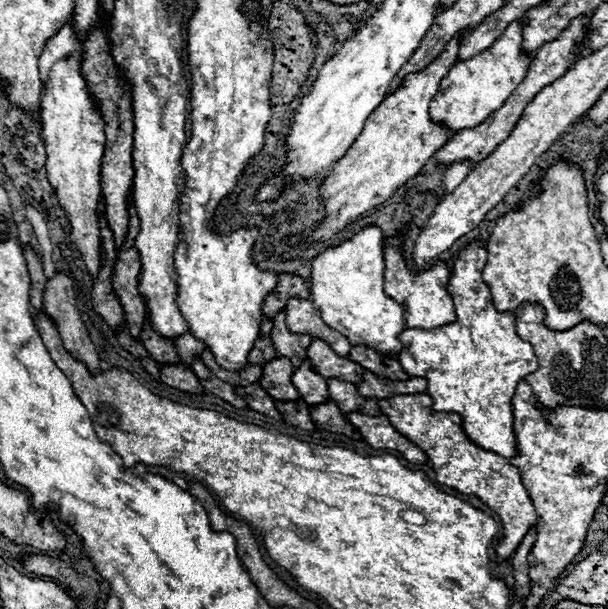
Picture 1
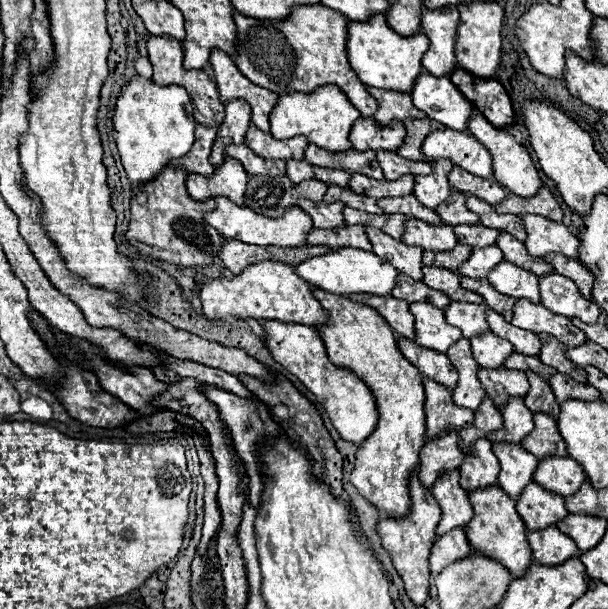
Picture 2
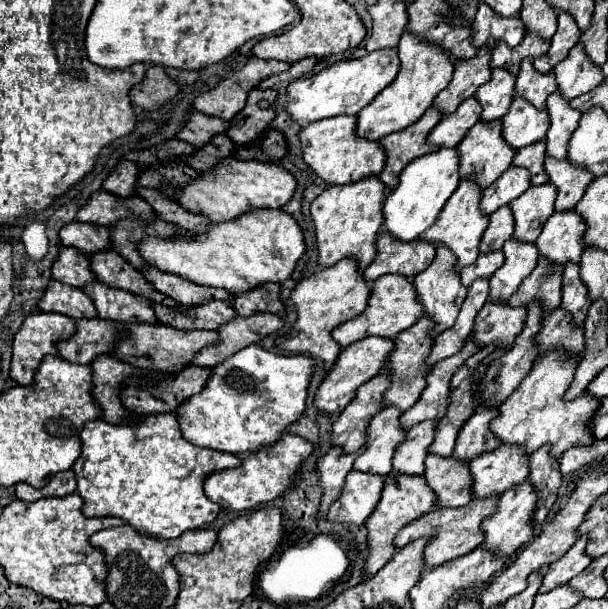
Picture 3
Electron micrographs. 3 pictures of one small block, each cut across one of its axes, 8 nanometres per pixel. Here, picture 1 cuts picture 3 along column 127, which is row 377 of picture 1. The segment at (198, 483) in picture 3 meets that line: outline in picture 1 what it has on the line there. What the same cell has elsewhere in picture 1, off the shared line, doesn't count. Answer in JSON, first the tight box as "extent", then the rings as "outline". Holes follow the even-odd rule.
{"extent":[400,242,538,458],"outline":[[[470,242],[460,250],[448,294],[454,302],[456,322],[434,328],[406,328],[400,332],[400,362],[406,374],[428,380],[428,394],[436,412],[456,412],[464,420],[464,430],[472,442],[484,450],[512,458],[516,454],[516,438],[512,428],[512,396],[518,382],[538,368],[534,348],[516,334],[514,312],[498,312],[492,304],[492,294],[482,278],[486,262],[486,244]]]}

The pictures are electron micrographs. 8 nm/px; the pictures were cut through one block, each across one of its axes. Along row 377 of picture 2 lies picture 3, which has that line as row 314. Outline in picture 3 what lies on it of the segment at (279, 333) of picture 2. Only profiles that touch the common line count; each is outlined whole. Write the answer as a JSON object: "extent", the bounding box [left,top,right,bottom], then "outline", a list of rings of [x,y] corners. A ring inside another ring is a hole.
{"extent":[278,258,370,366],"outline":[[[348,258],[346,262],[340,262],[332,268],[316,272],[310,278],[300,280],[290,296],[296,308],[296,322],[292,330],[280,340],[278,346],[286,348],[292,354],[306,354],[332,366],[340,354],[340,344],[330,336],[332,328],[358,316],[366,308],[368,296],[370,296],[370,288],[368,284],[364,284],[362,272],[358,272],[356,262]]]}

